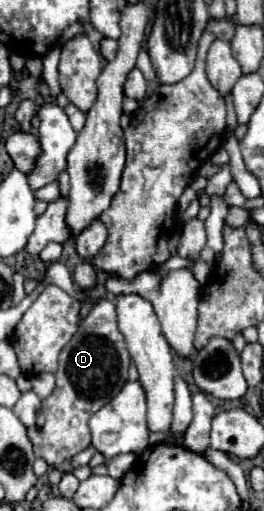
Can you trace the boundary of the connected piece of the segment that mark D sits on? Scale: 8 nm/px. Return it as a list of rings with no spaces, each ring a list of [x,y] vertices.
[[[103,298],[93,306],[77,334],[63,348],[59,356],[59,370],[55,372],[57,388],[49,398],[43,400],[33,430],[27,430],[37,458],[43,458],[49,466],[55,468],[91,444],[89,418],[101,406],[113,400],[113,396],[117,396],[117,392],[123,388],[127,382],[129,360],[131,356],[117,328],[115,304]]]

